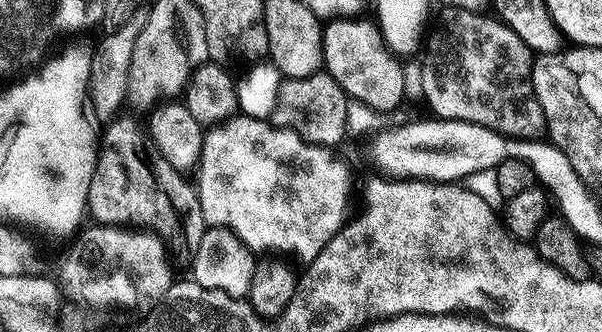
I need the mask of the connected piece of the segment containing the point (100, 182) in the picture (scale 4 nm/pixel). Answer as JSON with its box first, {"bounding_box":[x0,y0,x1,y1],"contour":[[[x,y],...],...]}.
{"bounding_box":[88,114,207,256],"contour":[[[118,114],[103,129],[89,186],[88,214],[93,214],[101,225],[138,225],[150,229],[165,240],[166,248],[174,256],[193,256],[207,226],[194,184],[190,180],[188,183],[186,176],[159,153],[142,124],[140,127],[131,116]]]}

